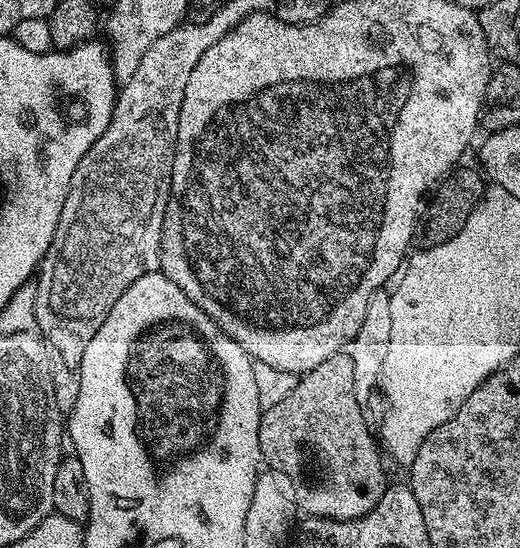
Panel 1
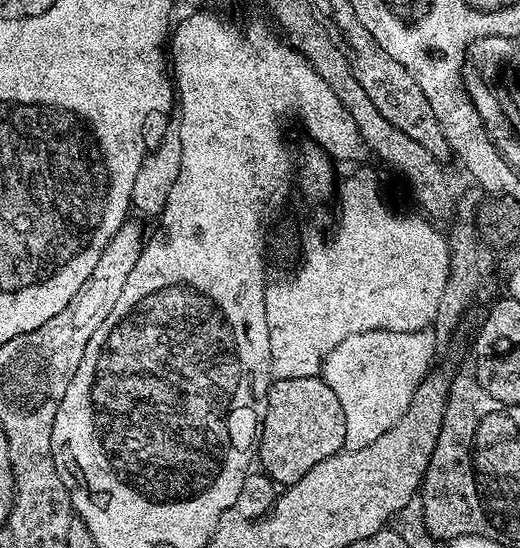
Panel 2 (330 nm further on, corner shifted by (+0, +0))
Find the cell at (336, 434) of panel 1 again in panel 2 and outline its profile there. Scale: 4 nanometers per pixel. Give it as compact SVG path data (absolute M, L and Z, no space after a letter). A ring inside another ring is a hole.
M320 376L310 378L273 379L268 385L268 405L264 415L264 424L260 428L258 441L258 464L263 473L280 486L298 482L306 470L318 466L326 458L344 448L346 438L346 414L342 414L342 402L338 402L338 394L330 390L330 386Z

